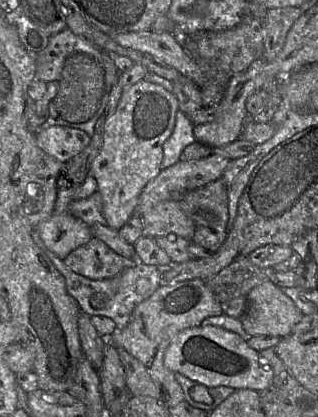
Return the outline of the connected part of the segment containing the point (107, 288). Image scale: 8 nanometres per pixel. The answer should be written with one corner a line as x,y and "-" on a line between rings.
47,248
42,252
64,277
66,290
68,294
76,300
80,311
89,317
103,316
111,318
118,330
127,326
134,308
152,295
160,286
162,274
171,268
171,263
169,265
147,265
137,261
135,265
126,267
112,278
91,280
71,271
64,265
62,260

